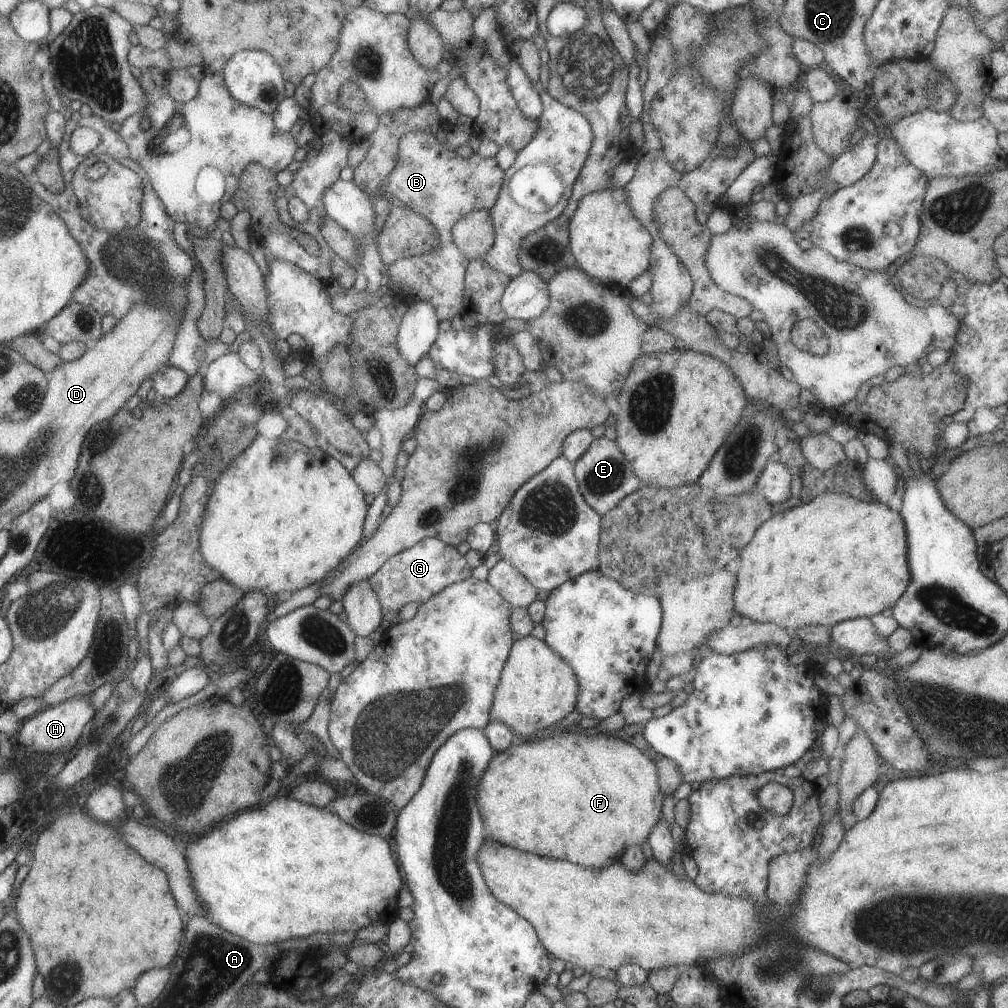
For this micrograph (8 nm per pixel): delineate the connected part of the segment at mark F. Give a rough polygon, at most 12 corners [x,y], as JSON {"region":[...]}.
{"region":[[516,739],[475,802],[495,842],[599,870],[664,818],[655,763]]}

